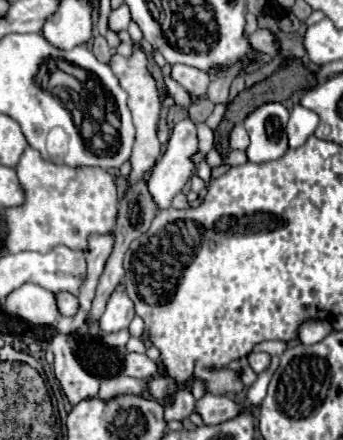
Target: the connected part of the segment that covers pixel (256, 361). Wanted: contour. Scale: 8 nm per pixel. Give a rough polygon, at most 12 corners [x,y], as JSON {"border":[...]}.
{"border":[[250,354],[248,362],[256,374],[270,366],[270,354]]}

